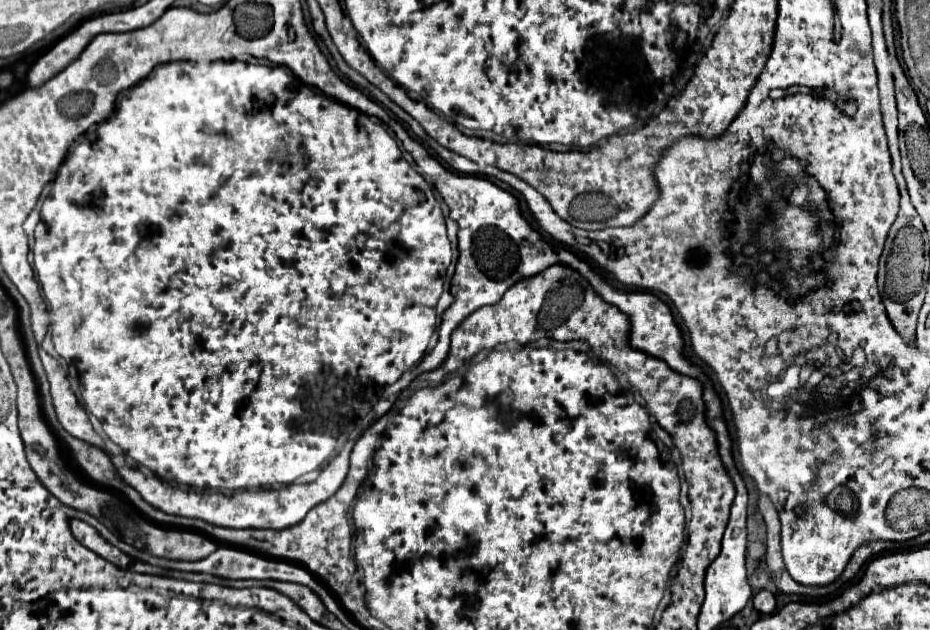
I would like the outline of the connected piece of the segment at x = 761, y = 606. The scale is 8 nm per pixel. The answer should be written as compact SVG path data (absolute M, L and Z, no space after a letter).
M760 590L760 592L756 594L756 598L754 598L754 608L757 609L757 611L771 614L775 607L775 598L768 592L768 590Z

